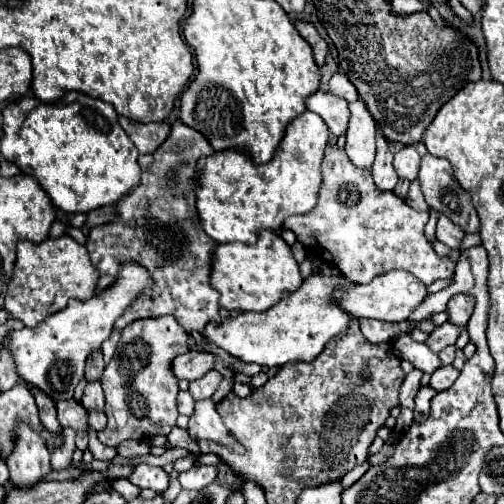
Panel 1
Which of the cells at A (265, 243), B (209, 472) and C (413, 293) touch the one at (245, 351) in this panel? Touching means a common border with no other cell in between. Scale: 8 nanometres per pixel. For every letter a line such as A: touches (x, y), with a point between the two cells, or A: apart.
A: touches (275, 302)
B: apart
C: touches (337, 303)

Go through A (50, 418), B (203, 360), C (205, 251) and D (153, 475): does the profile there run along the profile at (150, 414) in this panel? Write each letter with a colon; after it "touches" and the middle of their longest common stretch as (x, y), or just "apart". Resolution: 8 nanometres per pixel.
A: apart
B: touches (172, 363)
C: touches (146, 318)
D: apart

